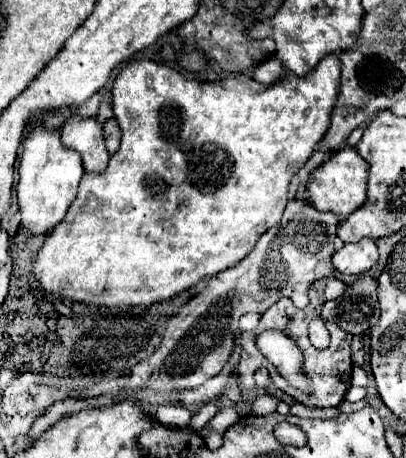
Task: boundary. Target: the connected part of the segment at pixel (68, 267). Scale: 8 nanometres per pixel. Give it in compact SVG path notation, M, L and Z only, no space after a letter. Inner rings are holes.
M339 56L323 58L313 72L309 72L305 78L299 78L293 72L287 72L283 80L263 86L255 82L249 76L243 74L231 74L223 78L221 82L197 82L187 80L177 70L157 64L151 60L137 60L121 70L113 84L113 114L121 128L121 146L119 150L109 158L109 166L103 174L83 174L79 184L79 194L75 202L71 204L65 220L57 224L45 238L37 260L33 264L33 274L37 276L37 282L51 294L71 298L75 302L95 306L95 308L131 308L131 306L153 306L157 302L169 300L203 278L215 276L225 268L231 268L239 264L257 244L261 234L265 234L269 228L279 224L285 204L287 204L287 190L289 182L295 176L295 172L309 160L309 156L315 150L315 144L323 138L323 132L329 128L329 116L337 100L339 92L339 72L341 62Z

